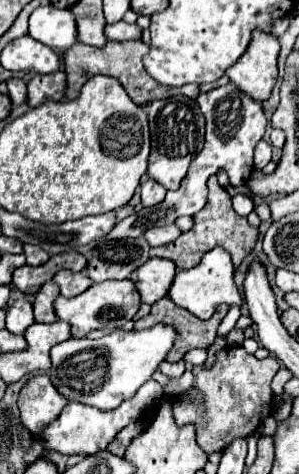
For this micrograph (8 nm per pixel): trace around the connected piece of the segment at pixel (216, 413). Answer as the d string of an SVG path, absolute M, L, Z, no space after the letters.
M227 346L223 350L217 350L213 366L193 366L193 390L199 390L201 402L187 400L185 396L181 400L179 396L171 398L171 410L177 426L193 424L197 430L197 444L207 454L223 452L235 438L245 438L255 432L271 414L271 380L277 370L279 362L271 356L265 360L257 360L241 346Z

